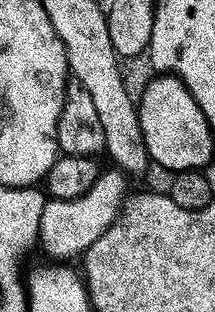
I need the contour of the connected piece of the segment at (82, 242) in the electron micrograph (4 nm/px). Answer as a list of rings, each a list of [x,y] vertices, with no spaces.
[[[120,169],[102,170],[101,176],[83,193],[83,197],[75,197],[71,201],[49,199],[43,209],[43,217],[39,217],[37,239],[41,247],[50,255],[53,261],[73,261],[76,257],[84,256],[94,241],[96,241],[111,224],[117,221],[121,208],[125,205],[127,190],[125,191],[126,172]]]

